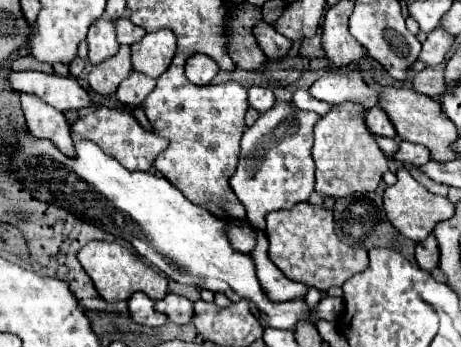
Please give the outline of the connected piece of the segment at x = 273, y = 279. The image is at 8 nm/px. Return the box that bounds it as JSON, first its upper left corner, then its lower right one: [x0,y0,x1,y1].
[249,231,299,303]

